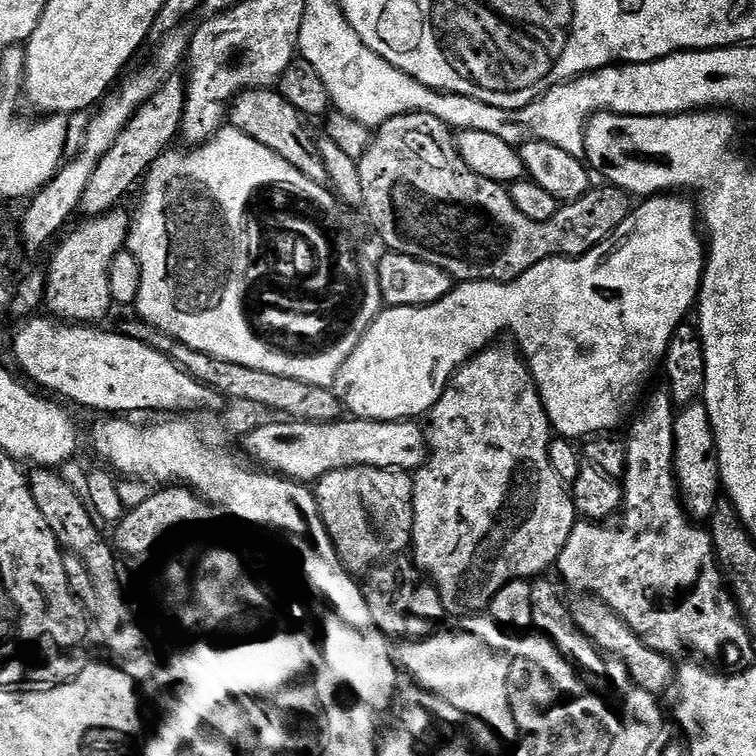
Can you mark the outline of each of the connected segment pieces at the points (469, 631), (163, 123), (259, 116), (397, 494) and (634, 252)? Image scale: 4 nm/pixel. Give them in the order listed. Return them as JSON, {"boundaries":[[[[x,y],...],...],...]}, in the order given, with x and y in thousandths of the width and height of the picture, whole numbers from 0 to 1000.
{"boundaries":[[[[631,812],[607,821],[608,836],[582,836],[553,849],[533,848],[526,857],[534,868],[545,868],[550,878],[566,878],[567,915],[577,915],[590,923],[606,939],[619,947],[628,947],[649,960],[663,980],[681,980],[685,974],[680,939],[672,917],[675,881],[683,869],[684,843],[663,831],[655,820],[640,812]]],[[[230,97],[187,143],[172,156],[172,161],[156,177],[156,188],[130,214],[119,241],[114,241],[114,254],[108,257],[104,274],[112,276],[116,286],[132,286],[155,274],[153,270],[175,247],[189,239],[194,226],[209,208],[229,190],[228,185],[237,179],[239,157],[247,132],[247,110],[239,97]]],[[[332,116],[317,123],[307,134],[299,159],[306,168],[336,183],[336,188],[347,188],[347,193],[352,193],[352,198],[362,198],[362,204],[378,209],[378,214],[384,214],[384,220],[399,225],[399,230],[405,235],[422,243],[434,243],[431,220],[426,214],[422,201],[418,200],[415,180],[407,176],[407,169],[402,165],[403,155],[366,119]]],[[[447,619],[417,636],[415,655],[426,690],[462,757],[485,759],[497,747],[541,729],[548,701],[541,626],[516,619]]],[[[874,257],[848,263],[836,276],[836,282],[795,320],[786,325],[772,339],[753,341],[749,339],[731,339],[729,344],[712,347],[696,362],[690,362],[683,370],[622,370],[608,373],[599,380],[590,394],[585,394],[573,402],[553,405],[552,407],[516,407],[509,406],[497,423],[484,437],[468,466],[452,479],[447,489],[442,517],[450,526],[451,536],[460,540],[472,556],[550,556],[560,552],[579,532],[579,526],[587,519],[601,493],[624,471],[631,471],[639,460],[647,459],[667,438],[671,437],[679,444],[681,459],[698,480],[698,488],[704,491],[704,499],[714,525],[720,533],[720,541],[725,549],[725,557],[731,567],[746,579],[782,579],[790,574],[810,574],[815,565],[829,557],[837,549],[843,538],[841,528],[852,513],[852,507],[862,497],[862,491],[874,485],[881,463],[886,458],[886,447],[892,447],[892,437],[911,422],[910,411],[919,409],[926,390],[926,376],[931,370],[931,345],[934,343],[934,323],[929,316],[927,303],[923,300],[923,280],[910,265],[903,265],[899,257]]]]}

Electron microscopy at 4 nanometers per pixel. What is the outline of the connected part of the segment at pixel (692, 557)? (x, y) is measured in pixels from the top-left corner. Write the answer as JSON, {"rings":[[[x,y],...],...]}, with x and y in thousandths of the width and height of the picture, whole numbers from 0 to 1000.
{"rings":[[[873,516],[849,540],[840,546],[835,557],[836,567],[828,575],[831,620],[824,627],[823,639],[824,671],[828,673],[824,683],[831,698],[804,698],[810,696],[794,690],[763,690],[741,734],[738,757],[746,761],[747,774],[763,772],[769,784],[803,796],[831,824],[833,833],[839,833],[839,839],[860,854],[860,860],[870,860],[878,868],[890,870],[898,870],[903,862],[952,868],[958,856],[968,852],[975,870],[989,873],[995,868],[997,841],[979,819],[979,803],[960,771],[952,745],[947,742],[940,702],[917,690],[899,665],[899,647],[894,644],[894,626],[889,615],[894,594],[889,525],[882,517]]]}

